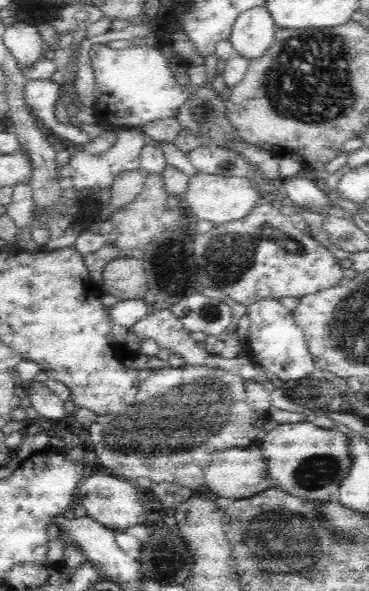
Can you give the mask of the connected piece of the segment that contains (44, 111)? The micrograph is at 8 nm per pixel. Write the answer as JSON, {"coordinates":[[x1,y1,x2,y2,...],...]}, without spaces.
{"coordinates":[[50,78,28,81,24,86,23,100,30,113,44,121,46,128,68,137,68,129,58,129,58,120,54,116,54,105,59,99,58,84]]}

